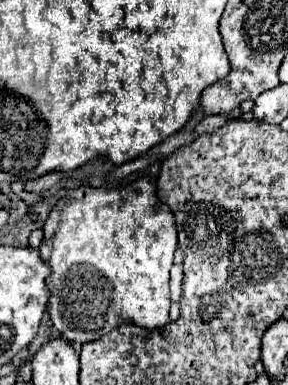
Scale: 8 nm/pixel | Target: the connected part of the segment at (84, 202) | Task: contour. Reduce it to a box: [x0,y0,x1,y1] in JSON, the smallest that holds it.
[39,177,177,343]

